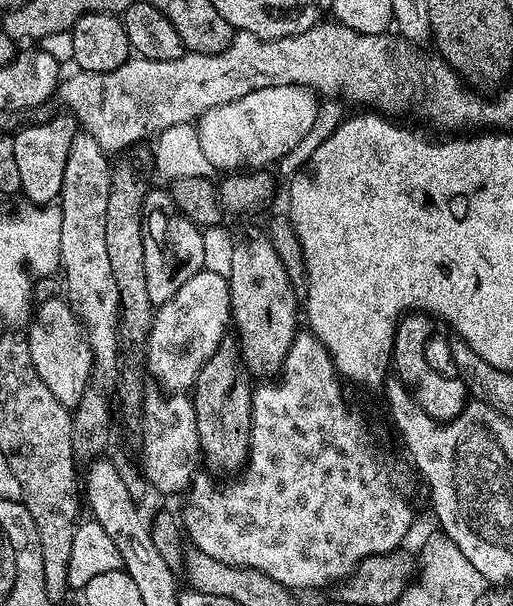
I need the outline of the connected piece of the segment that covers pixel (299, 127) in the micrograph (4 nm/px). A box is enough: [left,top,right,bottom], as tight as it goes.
[196,86,318,171]

